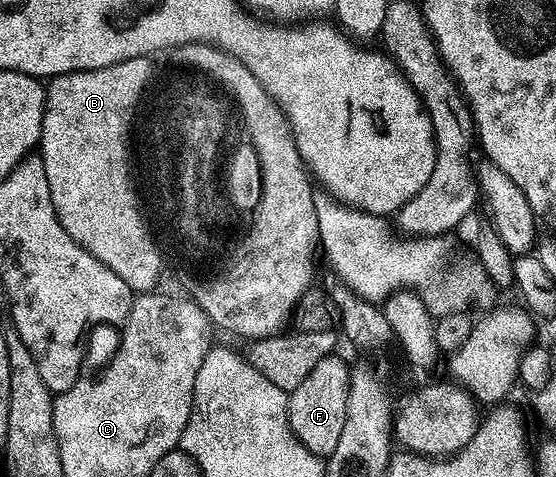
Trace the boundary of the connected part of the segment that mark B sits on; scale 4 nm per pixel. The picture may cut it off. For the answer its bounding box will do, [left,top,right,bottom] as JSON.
[40,57,164,291]

